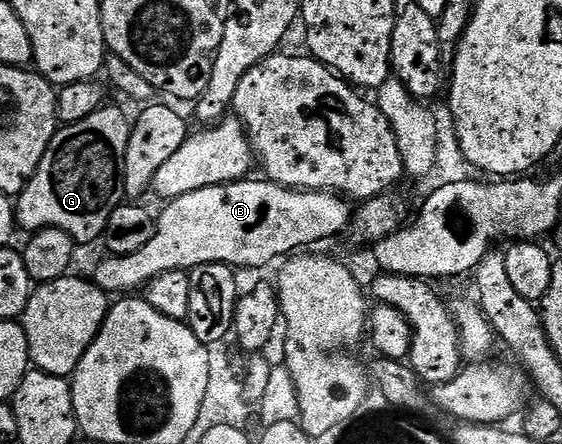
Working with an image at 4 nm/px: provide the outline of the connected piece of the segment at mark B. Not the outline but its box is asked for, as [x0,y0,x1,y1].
[94,178,354,294]

